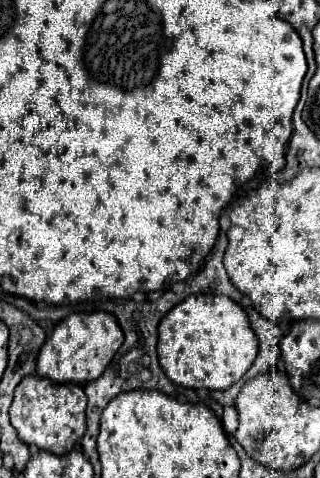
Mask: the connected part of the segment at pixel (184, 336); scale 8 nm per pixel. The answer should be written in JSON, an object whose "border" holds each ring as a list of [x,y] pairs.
{"border":[[[192,294],[180,304],[176,304],[158,324],[158,360],[164,374],[180,386],[186,388],[210,388],[210,390],[226,390],[236,384],[244,372],[250,368],[258,352],[258,338],[250,330],[250,320],[242,314],[242,308],[222,296],[204,296]]]}

